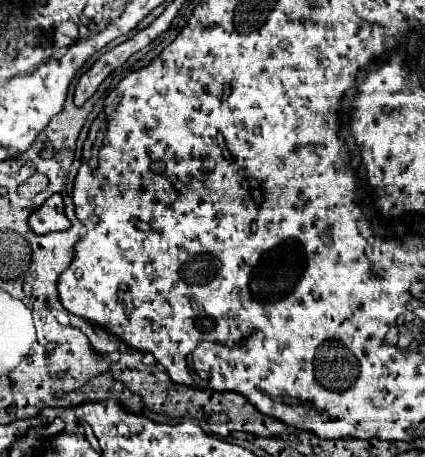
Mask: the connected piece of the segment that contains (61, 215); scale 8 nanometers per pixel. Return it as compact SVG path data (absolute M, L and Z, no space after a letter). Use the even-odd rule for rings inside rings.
M53 194L51 198L47 198L45 204L31 214L29 226L31 226L37 234L69 230L69 228L71 228L71 222L69 222L69 218L65 216L61 194Z

